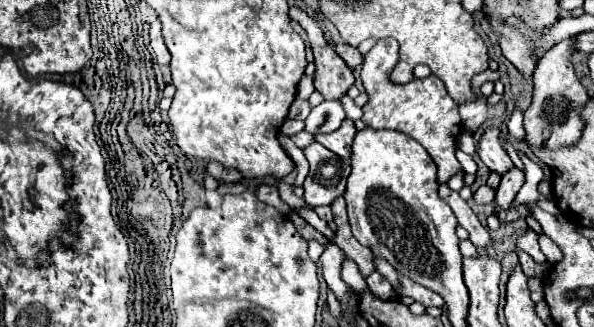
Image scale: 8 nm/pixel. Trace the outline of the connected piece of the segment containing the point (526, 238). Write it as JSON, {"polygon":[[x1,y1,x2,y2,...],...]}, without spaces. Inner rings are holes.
{"polygon":[[527,230,523,236,517,238,517,248,523,250,523,252,527,252,527,254,537,262,537,264,543,264,547,258,541,254,537,238,539,238,539,234,535,234,533,230]]}

